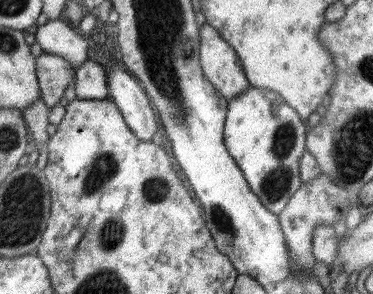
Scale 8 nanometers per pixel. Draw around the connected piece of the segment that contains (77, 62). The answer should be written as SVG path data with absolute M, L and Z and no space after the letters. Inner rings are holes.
M48 21L38 26L35 40L44 52L60 56L75 69L89 60L88 48L92 44L88 36L65 21Z

